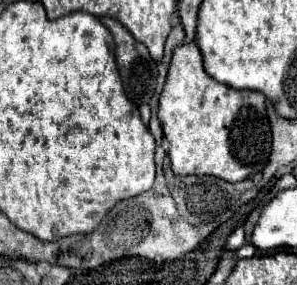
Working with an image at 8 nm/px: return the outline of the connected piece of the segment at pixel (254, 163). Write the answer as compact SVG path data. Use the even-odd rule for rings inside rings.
M184 43L174 49L168 79L160 95L158 119L168 139L168 157L176 175L212 175L230 183L248 179L262 171L270 159L270 121L266 117L266 97L258 91L238 91L212 79L202 67L202 53L194 43Z

